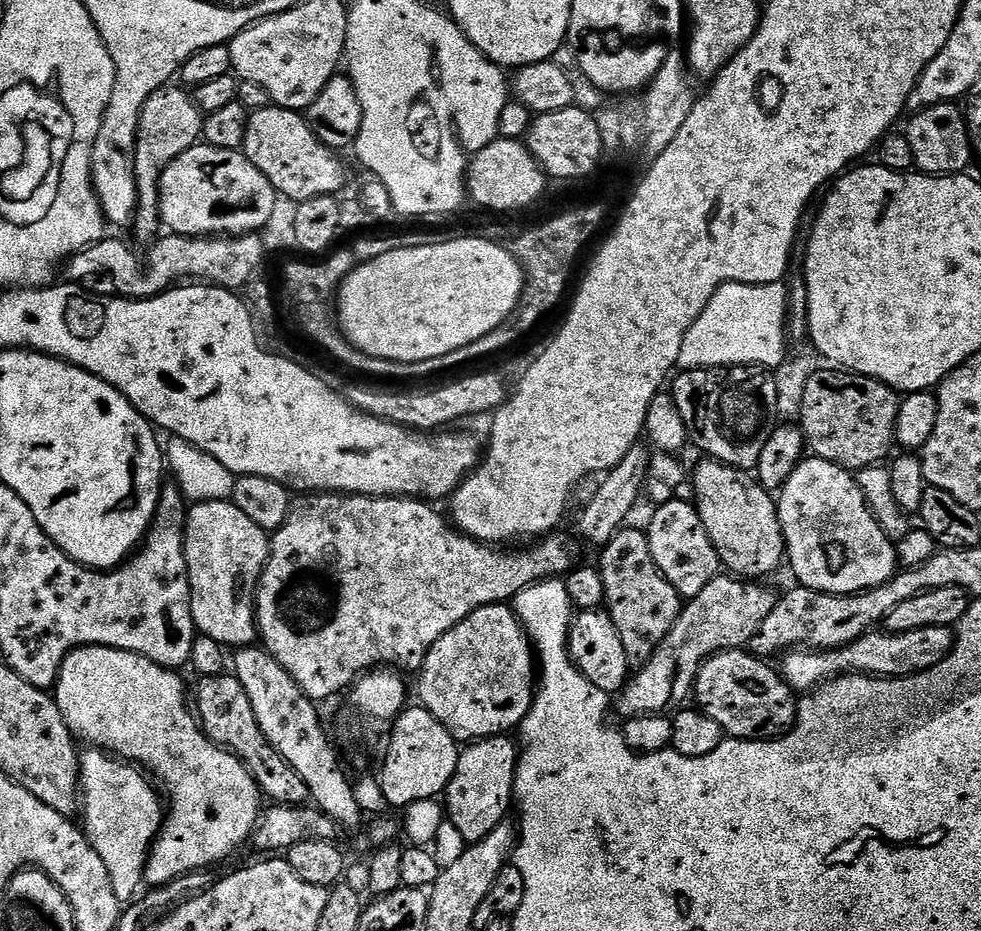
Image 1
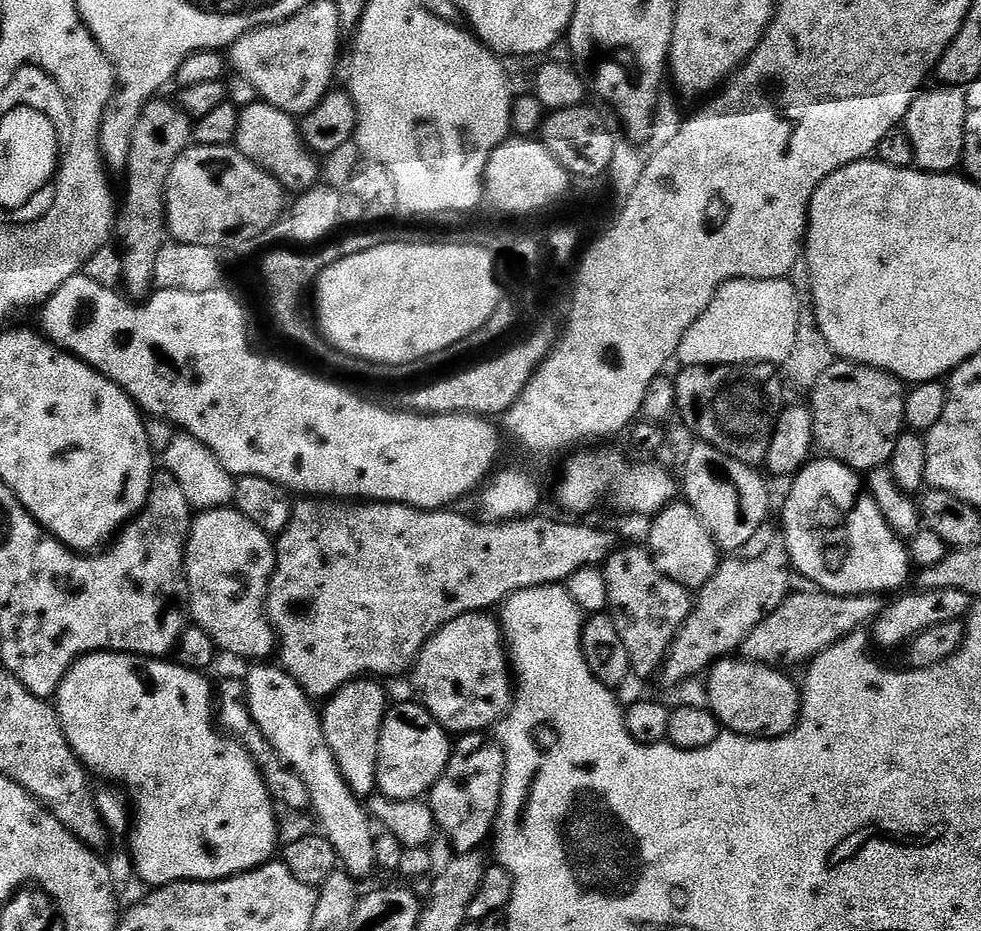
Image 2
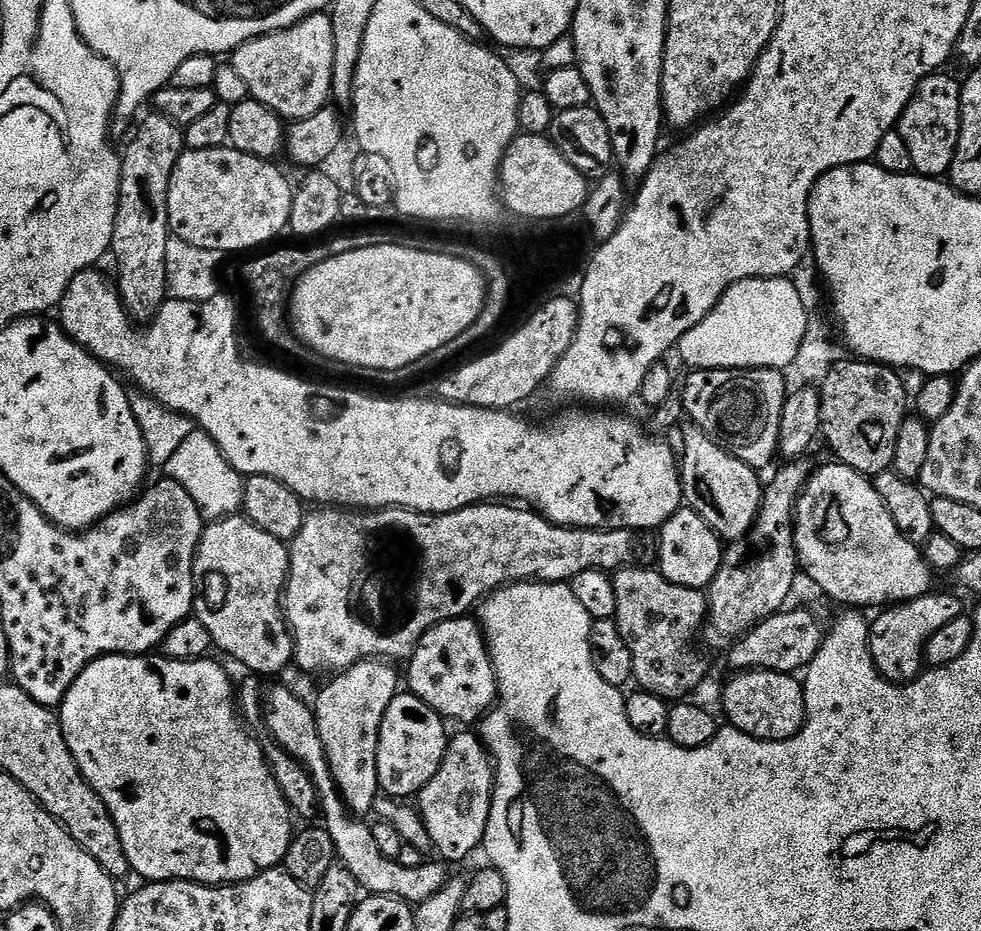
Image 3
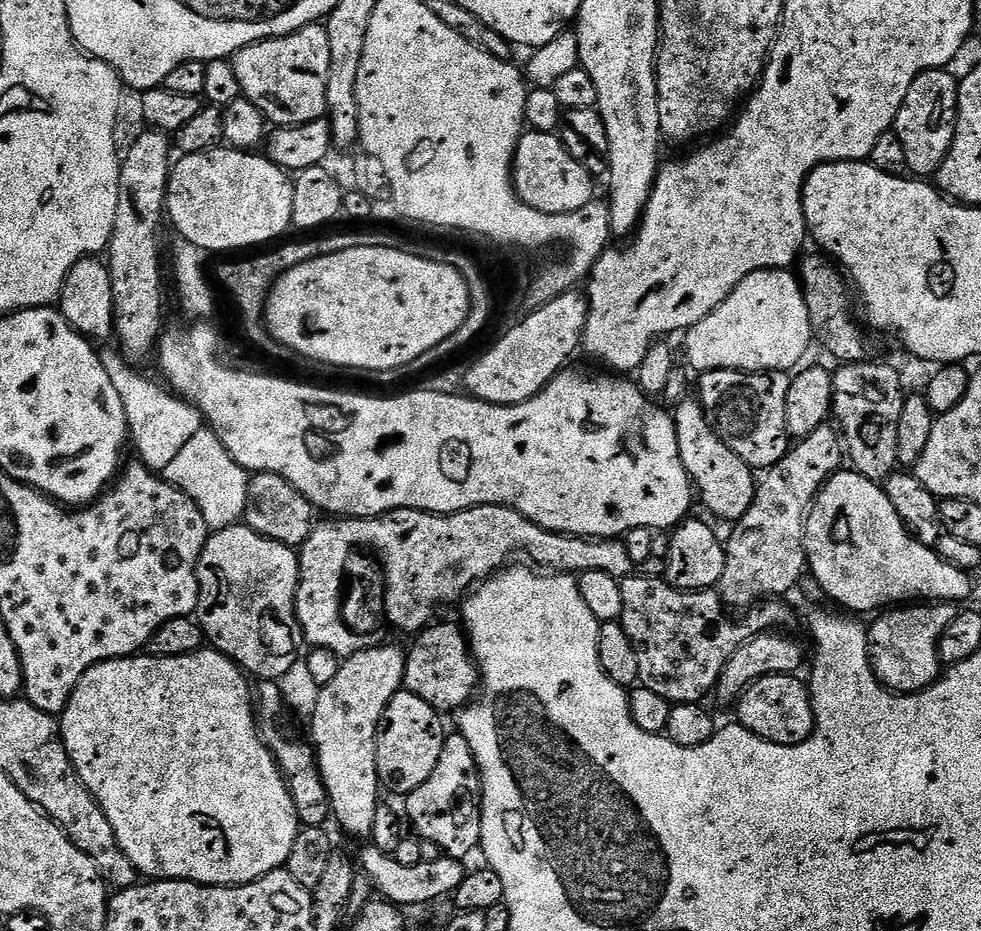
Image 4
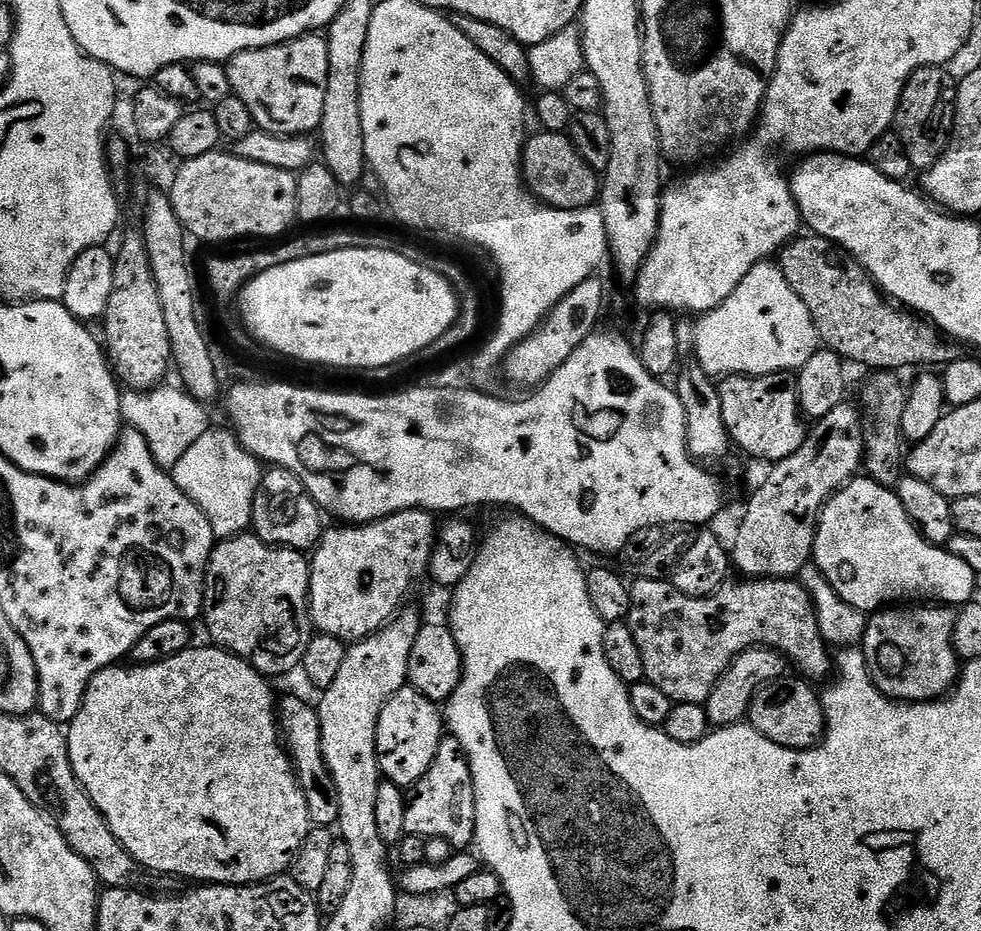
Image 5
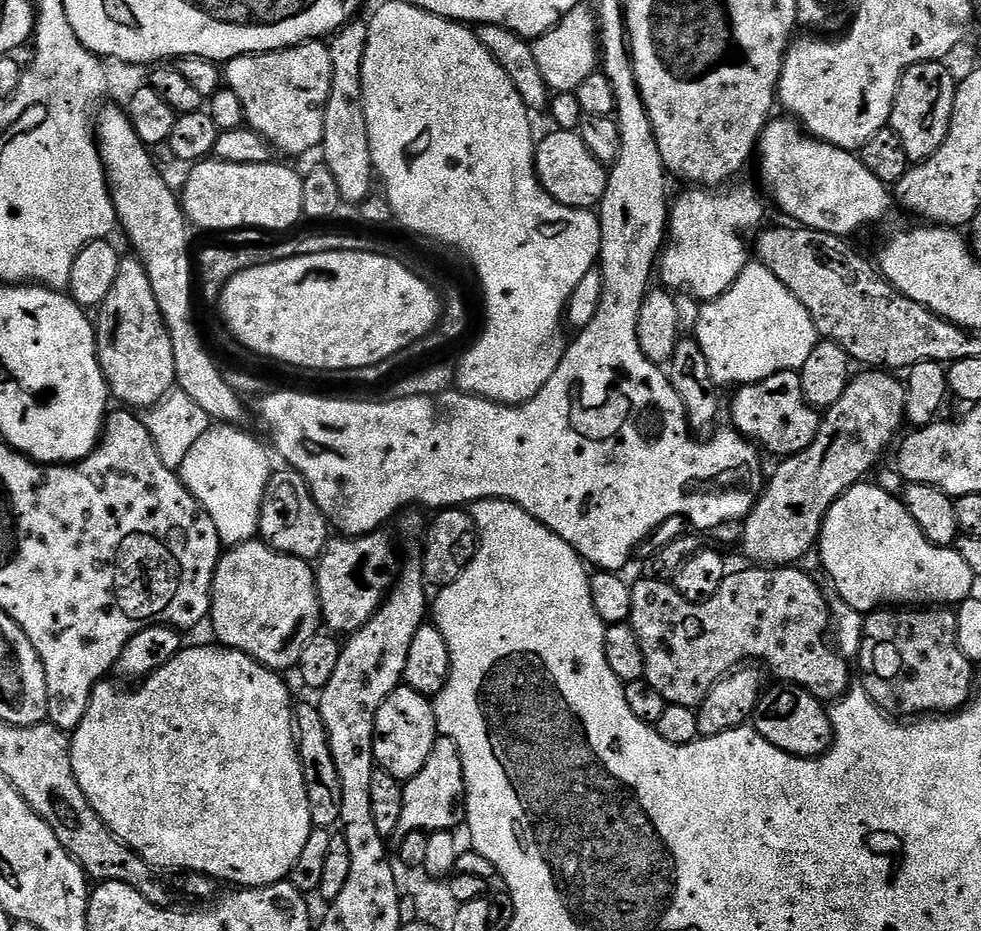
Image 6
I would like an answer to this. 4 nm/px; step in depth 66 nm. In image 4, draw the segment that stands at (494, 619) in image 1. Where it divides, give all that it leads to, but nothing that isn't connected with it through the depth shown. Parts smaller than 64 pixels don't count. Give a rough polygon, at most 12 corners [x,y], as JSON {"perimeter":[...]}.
{"perimeter":[[436,622],[407,649],[403,687],[441,714],[482,679],[459,623]]}

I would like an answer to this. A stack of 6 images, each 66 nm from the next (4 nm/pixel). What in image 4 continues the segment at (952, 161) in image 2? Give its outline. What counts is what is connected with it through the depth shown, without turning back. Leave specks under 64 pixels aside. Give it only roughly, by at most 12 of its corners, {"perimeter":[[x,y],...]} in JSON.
{"perimeter":[[918,74],[894,130],[913,177],[935,177],[952,149],[960,85]]}

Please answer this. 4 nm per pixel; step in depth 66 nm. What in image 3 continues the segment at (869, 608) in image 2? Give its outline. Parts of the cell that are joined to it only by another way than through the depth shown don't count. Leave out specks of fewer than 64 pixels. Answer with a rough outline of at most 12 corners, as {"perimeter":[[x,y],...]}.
{"perimeter":[[814,613],[767,616],[727,649],[732,670],[796,674],[822,646]]}

